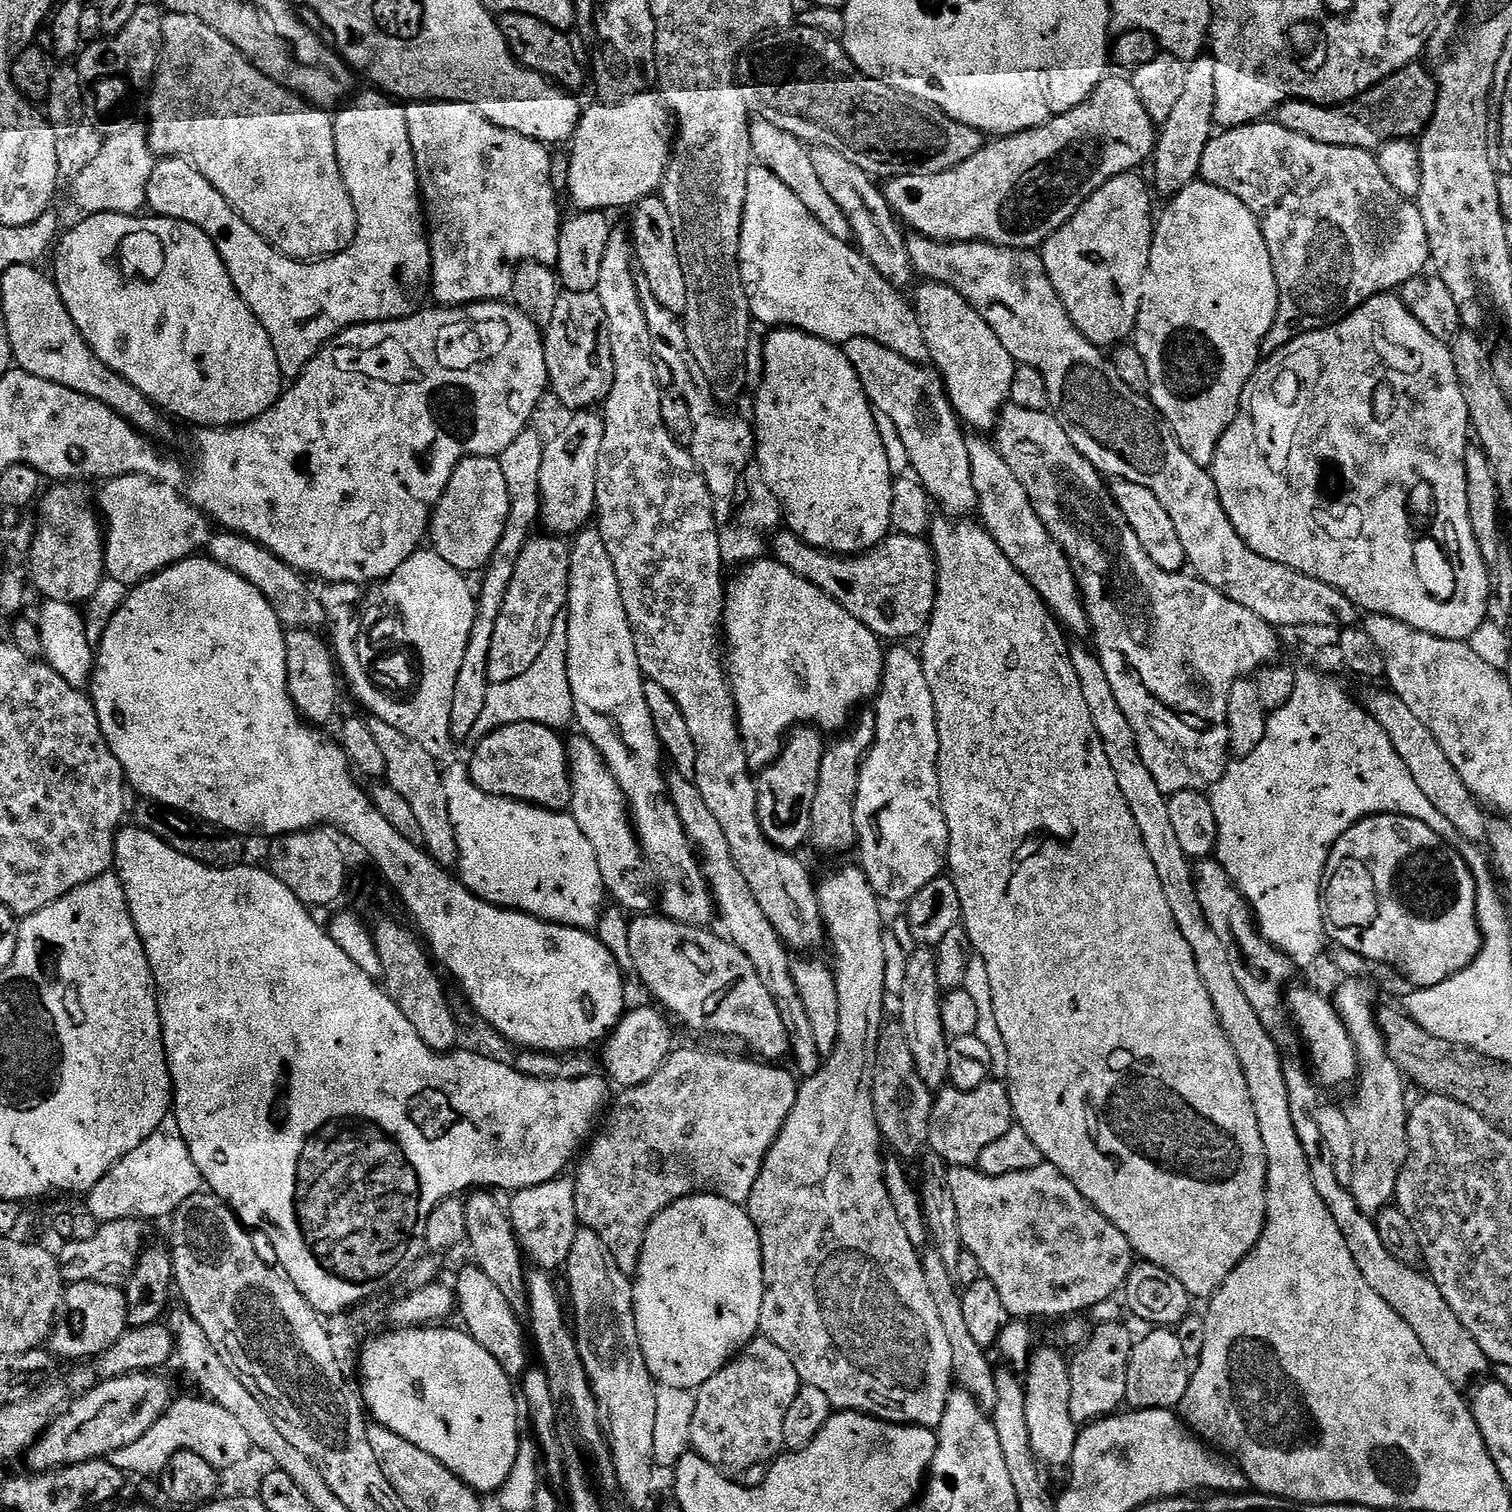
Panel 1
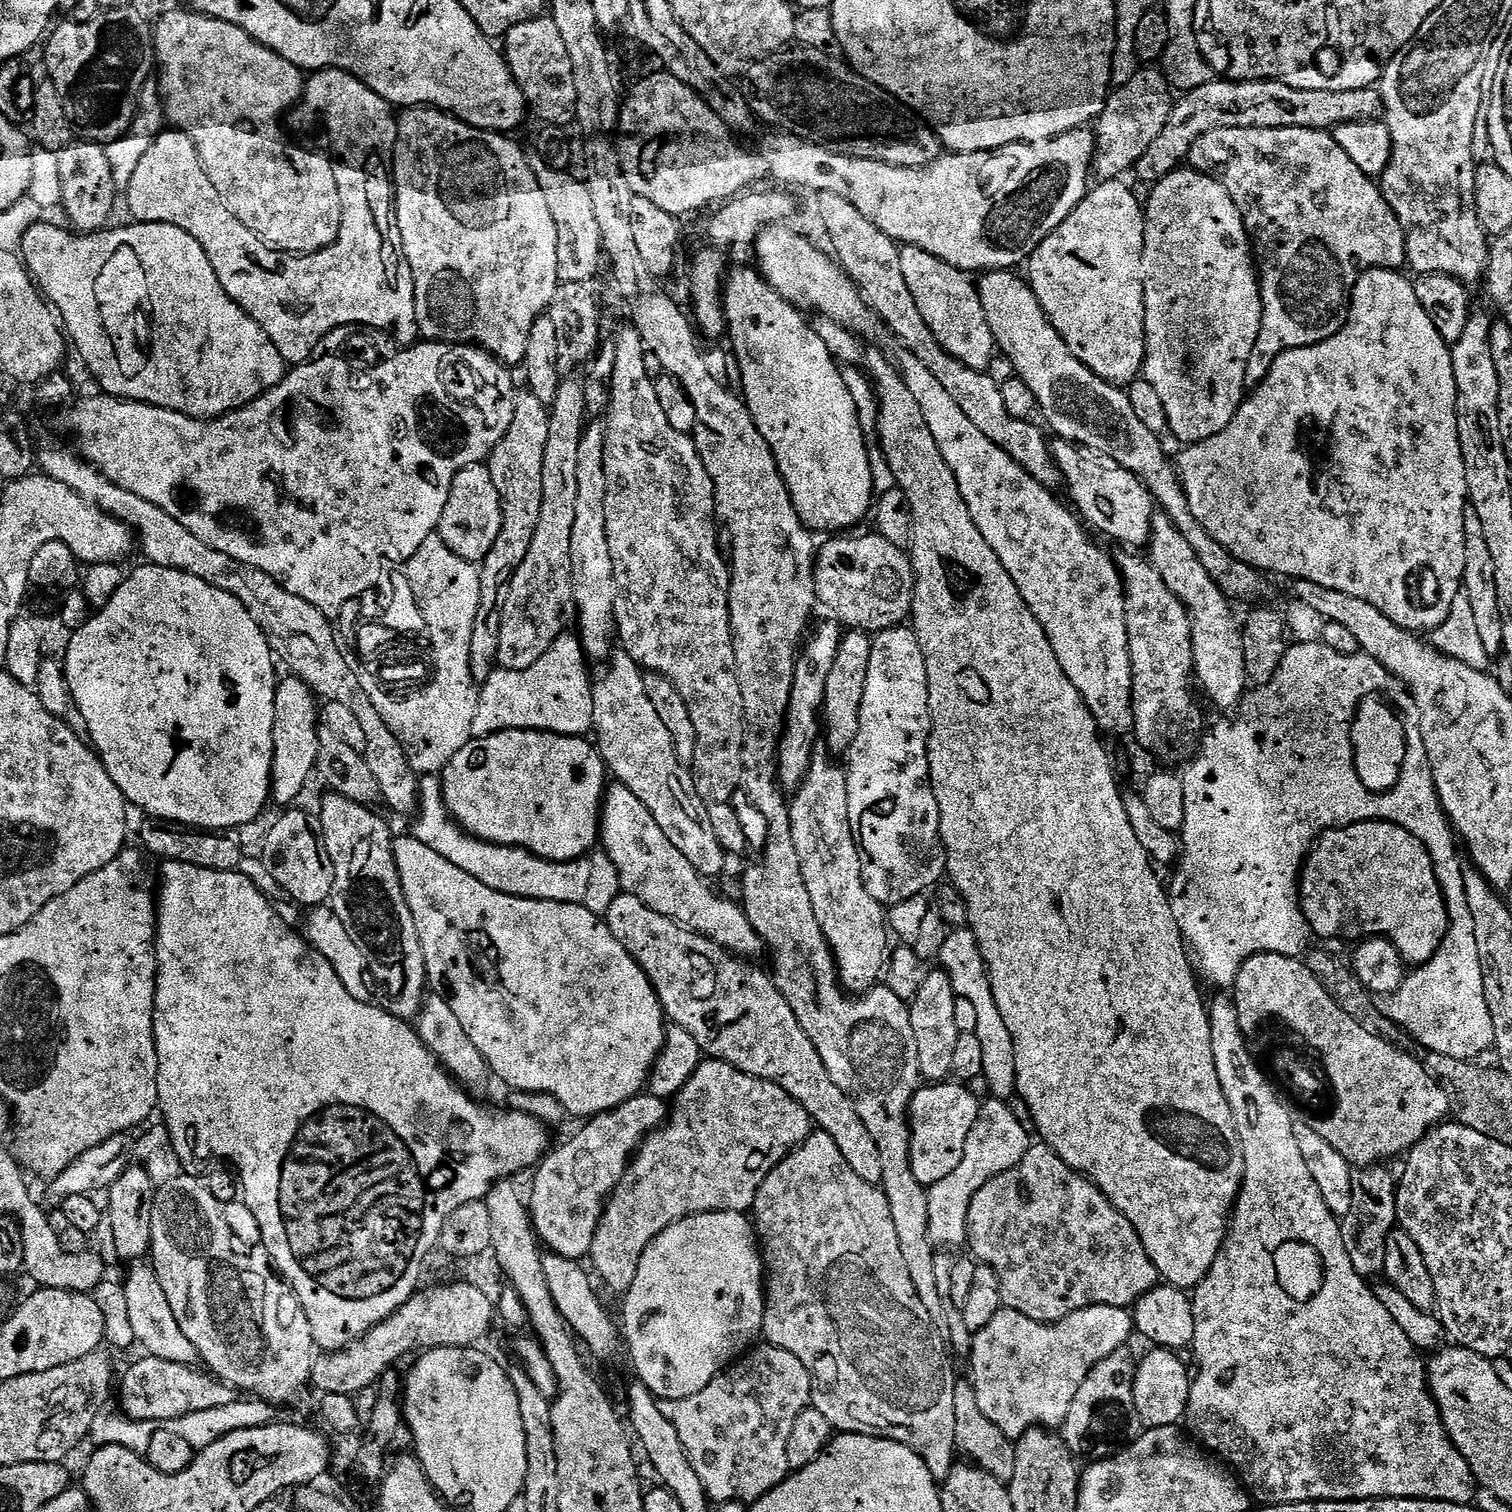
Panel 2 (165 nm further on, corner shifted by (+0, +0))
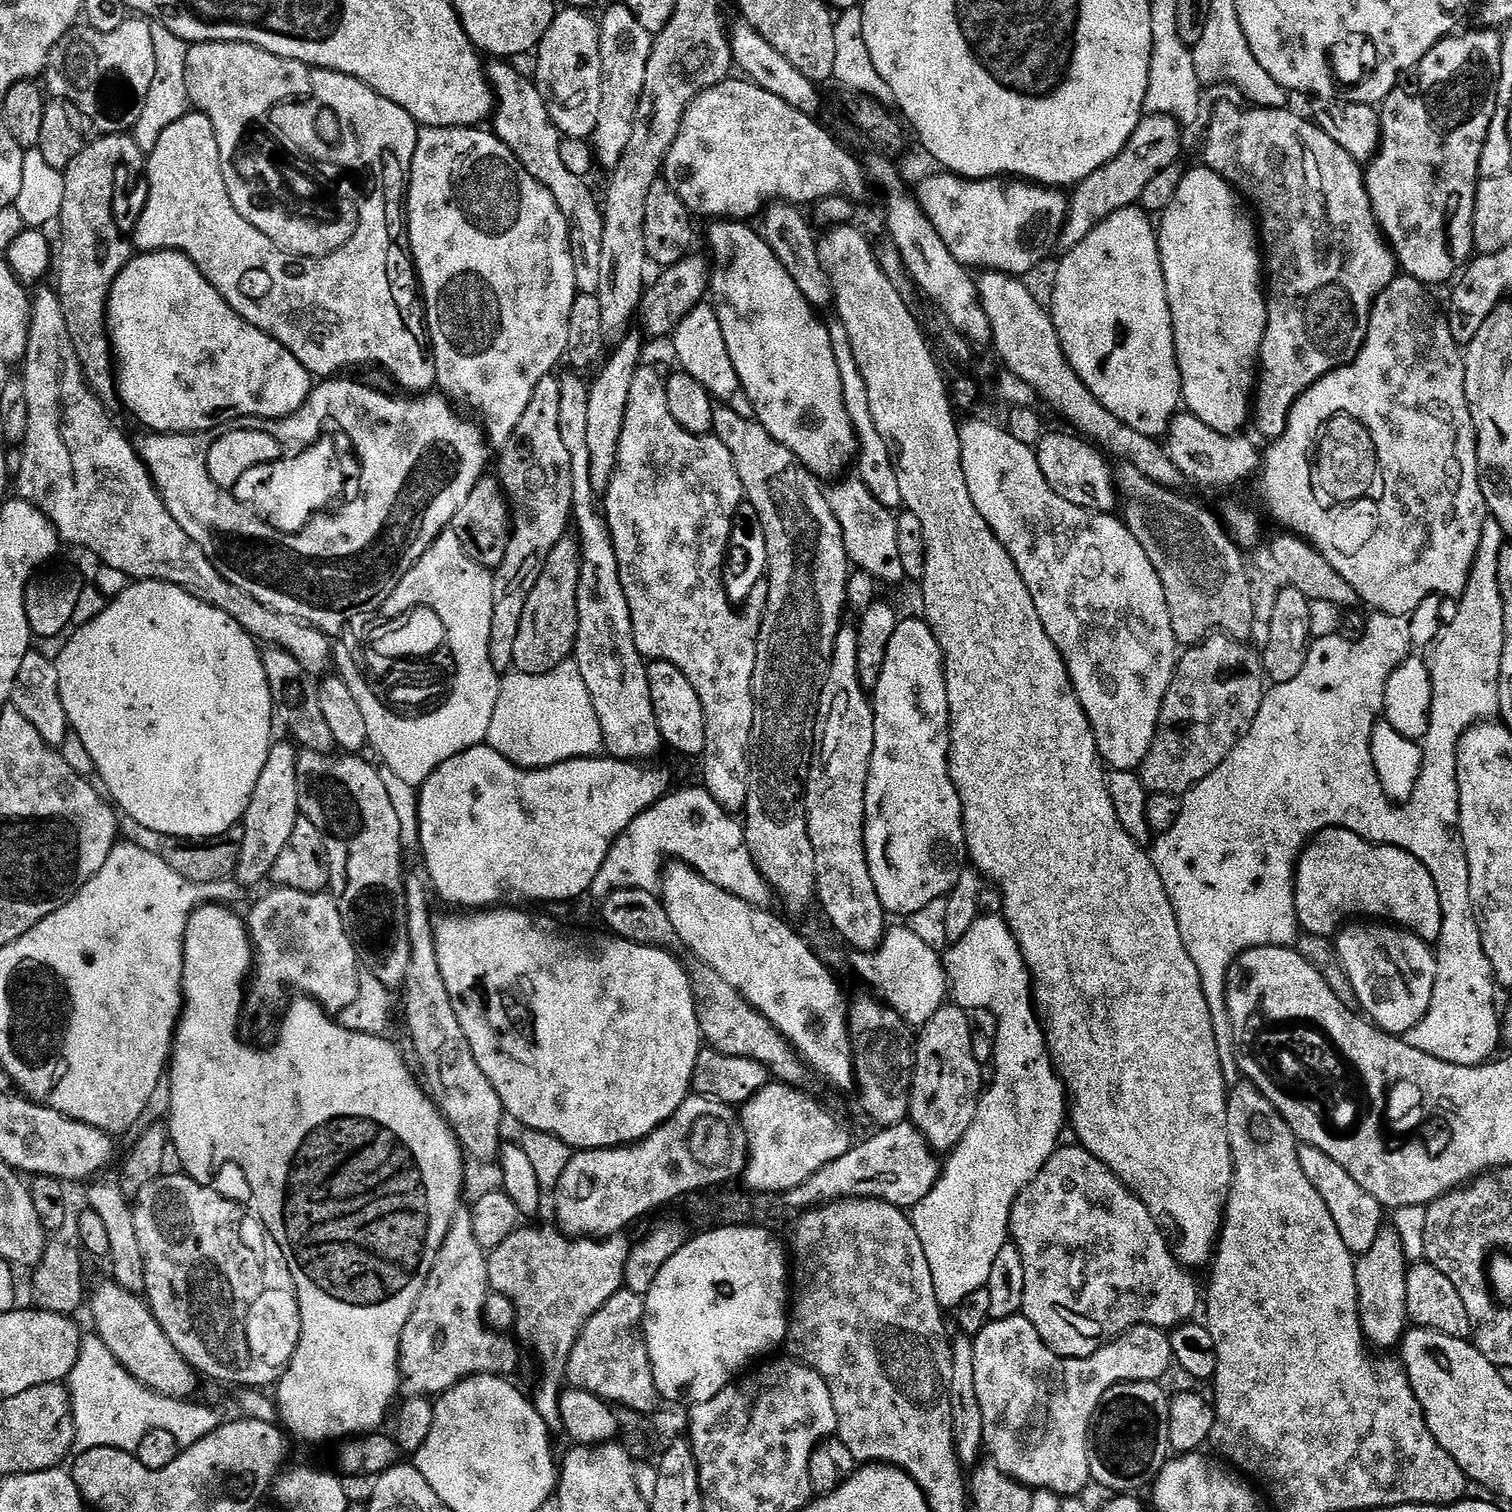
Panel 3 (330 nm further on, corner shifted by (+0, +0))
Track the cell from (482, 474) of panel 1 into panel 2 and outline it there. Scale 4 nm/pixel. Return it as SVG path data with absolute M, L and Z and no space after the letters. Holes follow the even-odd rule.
M471 464L457 474L450 486L450 498L446 502L446 510L442 510L438 534L446 543L452 544L455 554L463 560L483 562L498 539L503 520L503 498L489 465Z

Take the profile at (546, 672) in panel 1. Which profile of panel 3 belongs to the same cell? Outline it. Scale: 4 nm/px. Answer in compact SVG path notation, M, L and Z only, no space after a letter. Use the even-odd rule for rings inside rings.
M568 658L563 662L559 663L551 670L536 675L527 675L522 673L511 673L512 676L505 675L502 678L503 686L502 693L498 698L498 702L495 706L494 714L492 716L490 728L487 732L485 745L497 756L505 759L507 763L510 763L513 767L520 770L527 770L529 768L546 768L558 762L570 760L571 758L582 758L582 757L597 757L603 751L602 743L602 730L599 720L597 720L597 714L591 700L589 690L581 676L579 666L575 660Z

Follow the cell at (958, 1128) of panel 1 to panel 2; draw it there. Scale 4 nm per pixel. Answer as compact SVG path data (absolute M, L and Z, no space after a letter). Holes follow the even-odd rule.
M950 1080L922 1086L909 1108L912 1169L915 1177L926 1186L937 1184L961 1165L969 1136L980 1120L981 1099L962 1086L963 1083L957 1083Z

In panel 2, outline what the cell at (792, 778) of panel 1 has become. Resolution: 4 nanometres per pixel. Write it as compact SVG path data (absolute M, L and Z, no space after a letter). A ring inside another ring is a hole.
M829 619L815 630L812 640L810 636L803 652L796 661L793 690L791 690L791 696L788 699L783 733L779 739L776 755L781 785L783 789L790 792L800 788L807 778L816 751L814 742L819 734L820 737L822 734L822 711L826 684L837 654L839 654L839 646L844 635L843 625L837 619Z

